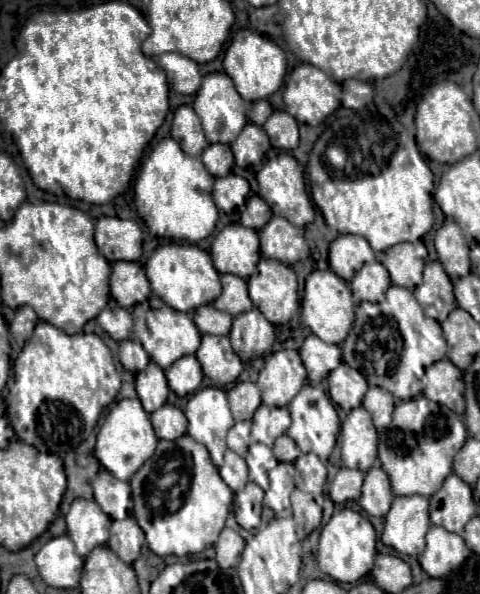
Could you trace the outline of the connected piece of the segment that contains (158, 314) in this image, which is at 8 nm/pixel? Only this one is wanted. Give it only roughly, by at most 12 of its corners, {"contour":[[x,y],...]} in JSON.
{"contour":[[149,296],[131,310],[135,338],[161,368],[195,354],[201,334],[185,312]]}

